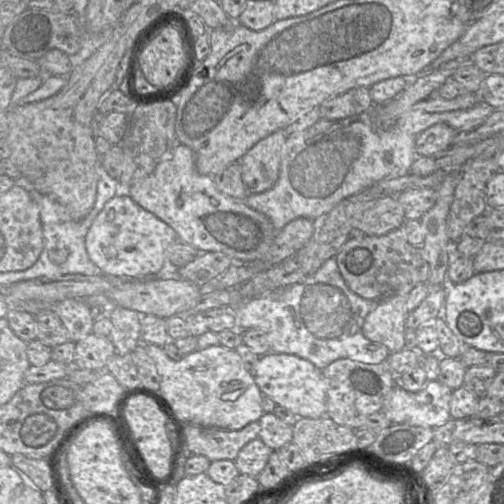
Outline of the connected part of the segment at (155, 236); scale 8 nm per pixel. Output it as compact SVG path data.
M117 195L105 203L86 234L85 245L89 258L100 268L103 275L128 279L148 279L155 276L159 279L179 277L178 269L202 253L181 240L171 226L126 195Z

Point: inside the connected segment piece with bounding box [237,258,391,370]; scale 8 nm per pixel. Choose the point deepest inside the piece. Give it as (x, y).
(320, 319)

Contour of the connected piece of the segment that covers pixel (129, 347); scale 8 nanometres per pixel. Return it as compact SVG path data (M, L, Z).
M120 306L111 307L106 316L112 323L108 337L119 354L133 352L141 342L140 313Z

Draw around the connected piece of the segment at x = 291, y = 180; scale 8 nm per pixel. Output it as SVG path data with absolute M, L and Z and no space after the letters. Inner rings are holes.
M485 102L453 112L414 111L405 114L394 128L387 131L374 127L373 108L345 119L320 119L309 128L291 134L286 139L277 183L266 192L249 194L245 202L264 214L277 230L299 218L324 217L344 200L382 180L408 174L418 158L415 140L426 129L436 124L447 124L457 131L472 130L494 111Z

